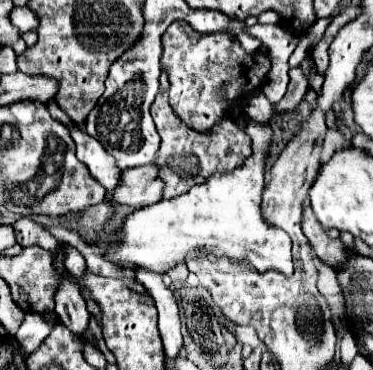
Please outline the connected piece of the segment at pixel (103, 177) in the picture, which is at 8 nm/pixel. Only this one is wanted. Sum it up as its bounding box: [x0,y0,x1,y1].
[69,124,121,190]

